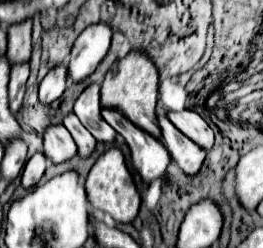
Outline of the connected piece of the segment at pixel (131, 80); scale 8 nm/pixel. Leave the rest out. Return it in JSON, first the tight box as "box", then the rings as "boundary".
{"box":[102,52,162,138],"boundary":[[[130,52],[126,58],[118,62],[118,66],[110,68],[102,82],[102,108],[114,108],[124,114],[126,120],[134,122],[140,130],[146,130],[154,138],[162,138],[156,120],[156,98],[158,98],[158,72],[150,58],[142,52]]]}

